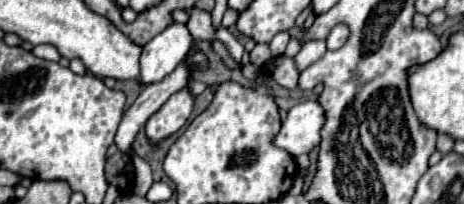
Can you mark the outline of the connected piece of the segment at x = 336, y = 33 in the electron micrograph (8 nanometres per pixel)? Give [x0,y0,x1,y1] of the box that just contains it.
[327,23,349,51]

